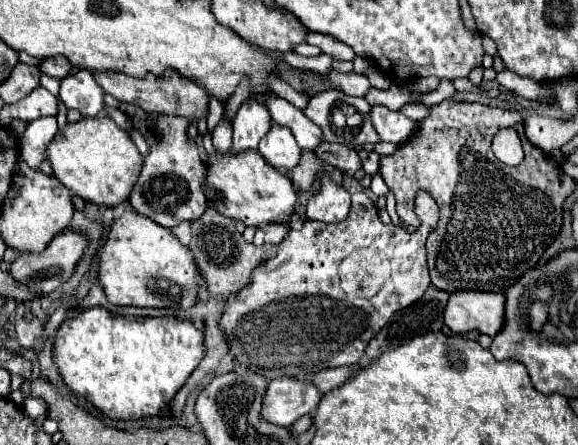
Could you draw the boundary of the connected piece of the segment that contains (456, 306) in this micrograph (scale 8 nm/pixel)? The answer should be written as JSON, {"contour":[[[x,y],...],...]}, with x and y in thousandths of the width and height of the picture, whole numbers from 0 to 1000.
{"contour":[[[780,661],[770,692],[770,728],[787,751],[829,742],[832,751],[860,755],[874,724],[870,661]]]}

